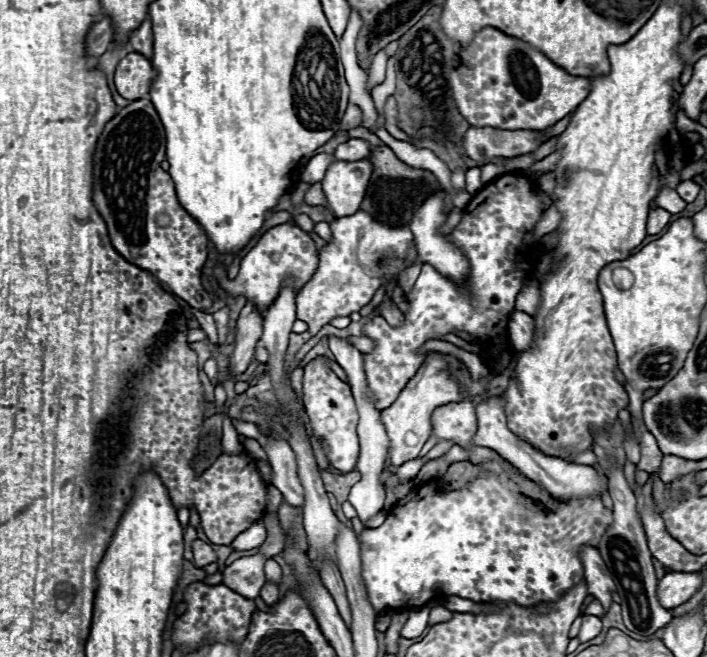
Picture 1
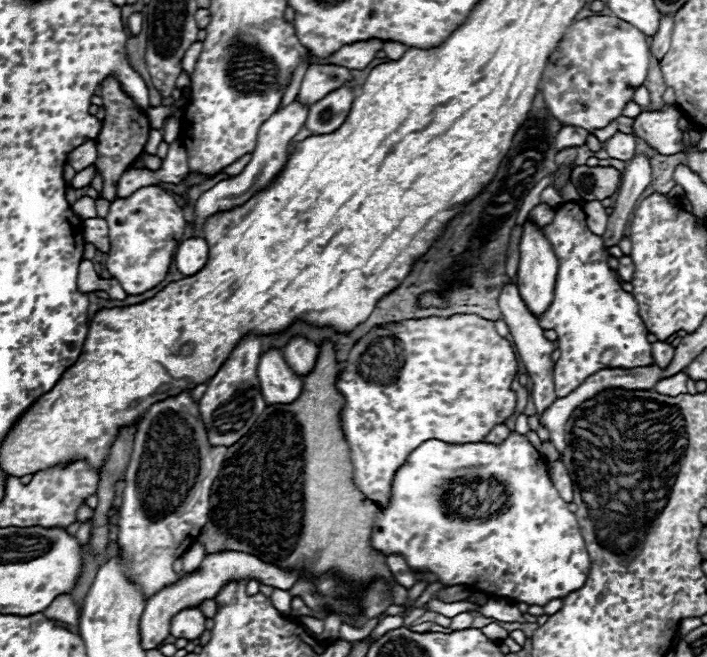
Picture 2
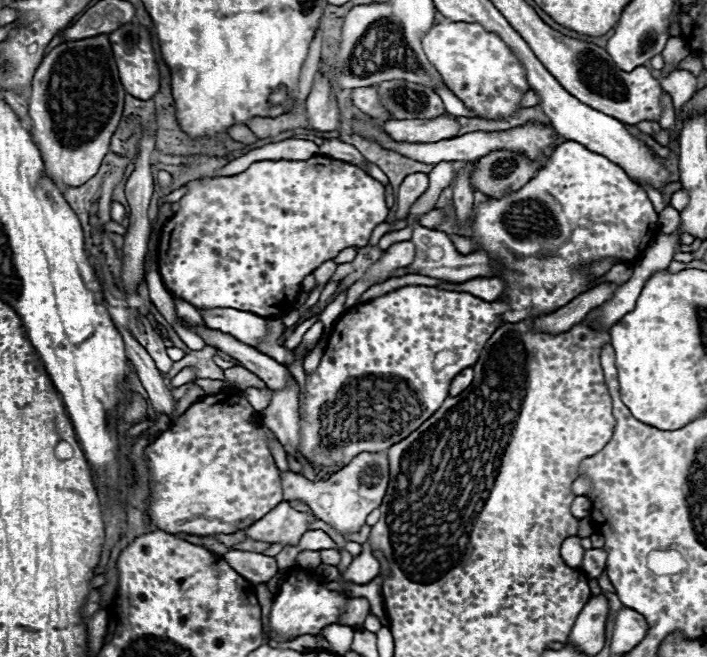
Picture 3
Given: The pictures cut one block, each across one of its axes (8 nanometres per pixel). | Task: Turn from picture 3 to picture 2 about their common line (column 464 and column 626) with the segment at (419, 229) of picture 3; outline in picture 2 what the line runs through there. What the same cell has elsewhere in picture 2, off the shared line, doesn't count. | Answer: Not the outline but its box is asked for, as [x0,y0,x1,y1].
[618,256,634,282]

